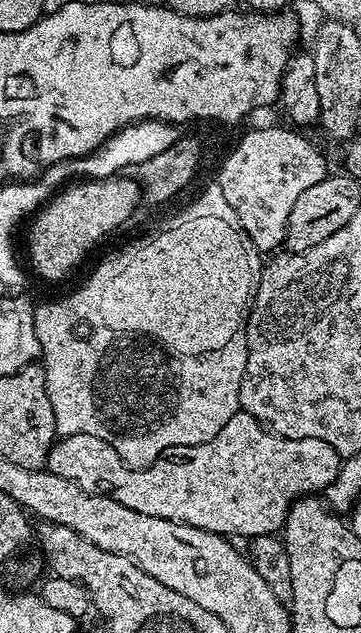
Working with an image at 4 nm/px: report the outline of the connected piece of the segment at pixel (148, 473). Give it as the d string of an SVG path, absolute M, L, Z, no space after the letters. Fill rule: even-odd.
M241 409L229 417L229 425L225 425L225 429L221 429L213 441L205 441L196 447L175 447L153 465L138 469L125 466L117 449L101 441L101 437L65 435L52 445L46 470L57 477L65 477L65 481L73 481L73 485L89 493L109 497L125 505L125 509L133 509L133 513L145 513L145 517L161 517L193 525L224 537L254 537L282 532L287 514L296 499L315 497L326 492L328 485L339 476L340 466L341 457L333 445L320 439L286 439L274 431L268 431L249 412Z

